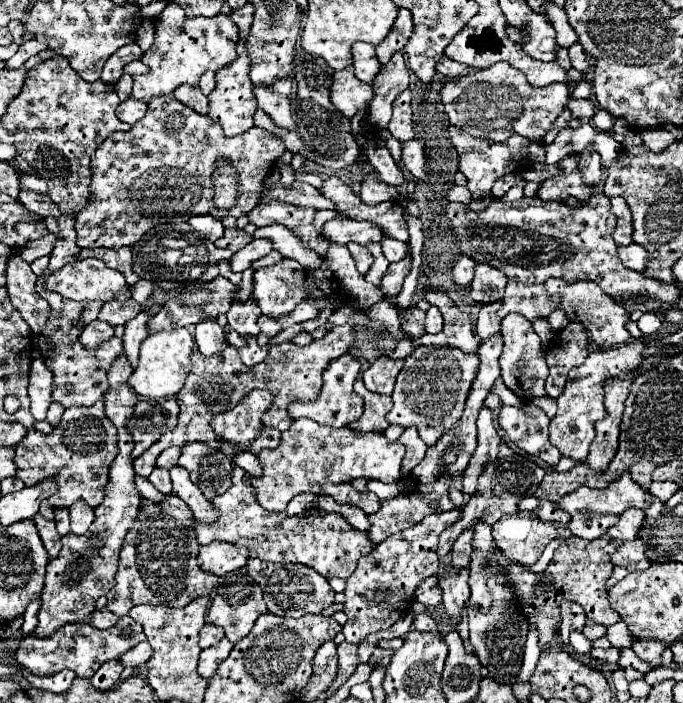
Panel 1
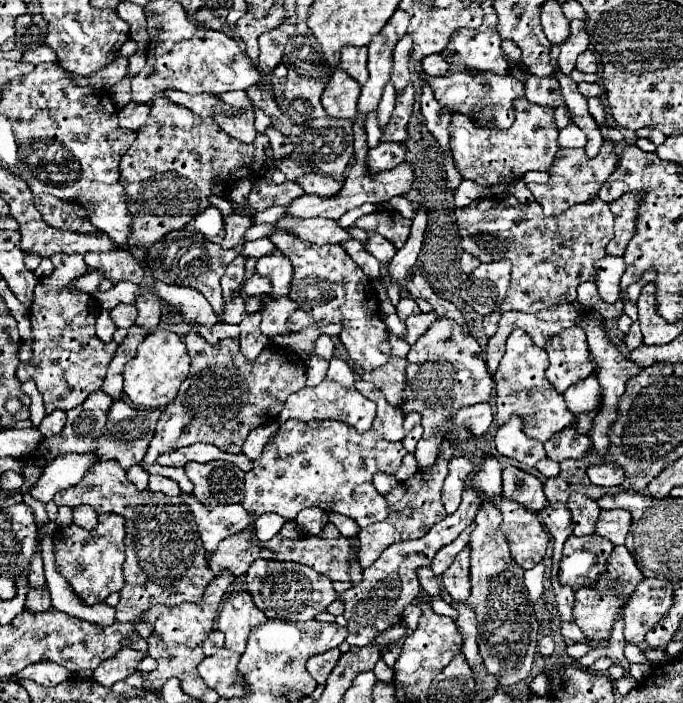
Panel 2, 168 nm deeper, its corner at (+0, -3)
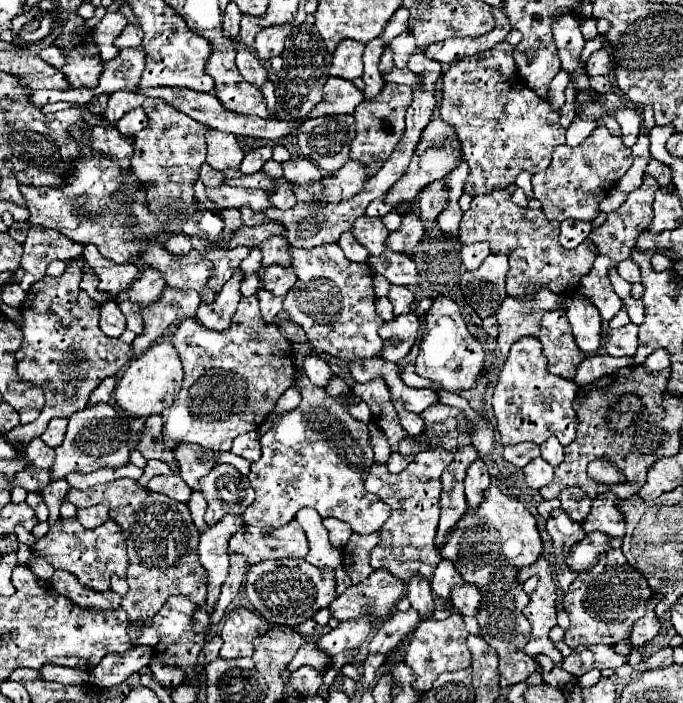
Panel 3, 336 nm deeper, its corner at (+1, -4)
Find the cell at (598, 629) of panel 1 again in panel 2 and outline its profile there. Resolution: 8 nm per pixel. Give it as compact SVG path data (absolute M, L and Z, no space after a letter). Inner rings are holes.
M615 546L605 572L599 576L599 580L593 586L583 586L575 592L575 604L573 604L573 620L581 628L581 632L589 640L607 640L613 630L613 622L623 618L623 610L637 590L637 584L643 580L641 570L637 568L633 556L625 546Z

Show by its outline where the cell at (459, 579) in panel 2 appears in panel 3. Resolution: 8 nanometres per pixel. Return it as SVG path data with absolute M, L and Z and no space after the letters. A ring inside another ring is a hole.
M454 585L450 591L450 601L454 607L460 609L462 615L476 615L478 607L480 607L480 589L478 585Z

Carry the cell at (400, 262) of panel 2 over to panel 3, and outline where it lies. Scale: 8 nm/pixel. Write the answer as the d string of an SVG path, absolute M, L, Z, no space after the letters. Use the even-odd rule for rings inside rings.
M442 181L426 185L418 195L418 217L422 221L436 221L448 199L448 189Z

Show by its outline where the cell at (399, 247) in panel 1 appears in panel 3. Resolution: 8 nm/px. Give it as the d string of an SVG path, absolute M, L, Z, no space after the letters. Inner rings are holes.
M358 217L352 229L352 235L356 237L356 241L360 245L364 245L368 249L370 255L380 255L384 253L386 247L386 237L388 237L388 229L384 227L384 223L380 221L380 217Z

